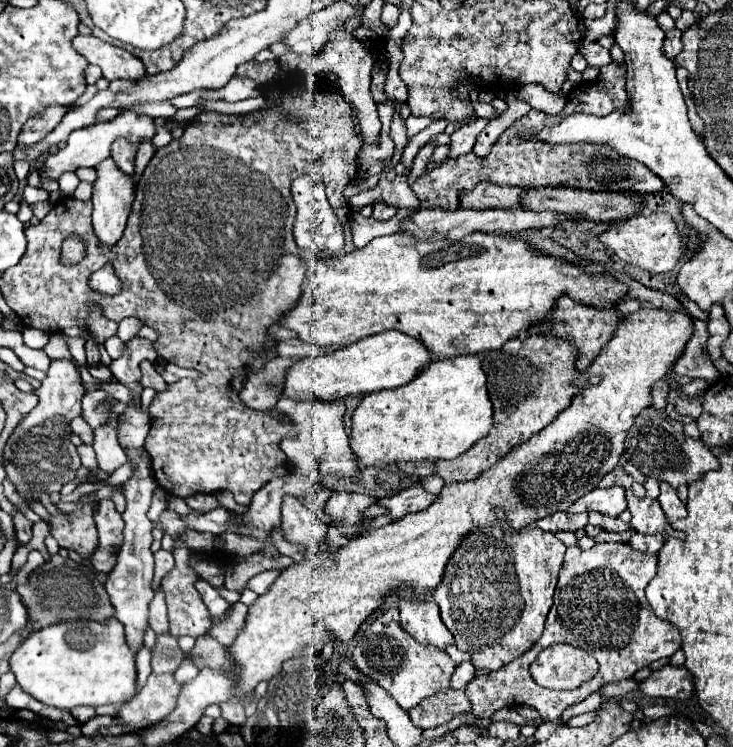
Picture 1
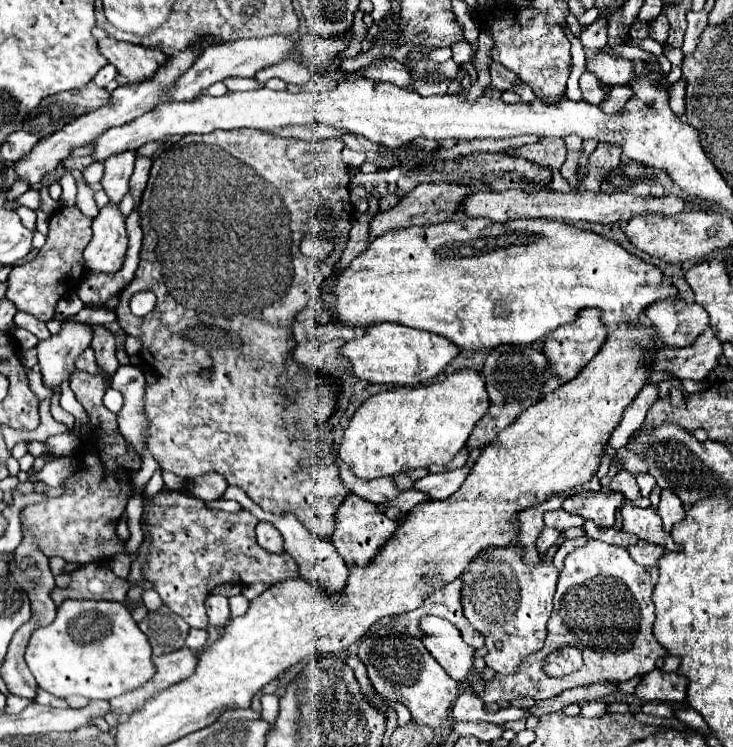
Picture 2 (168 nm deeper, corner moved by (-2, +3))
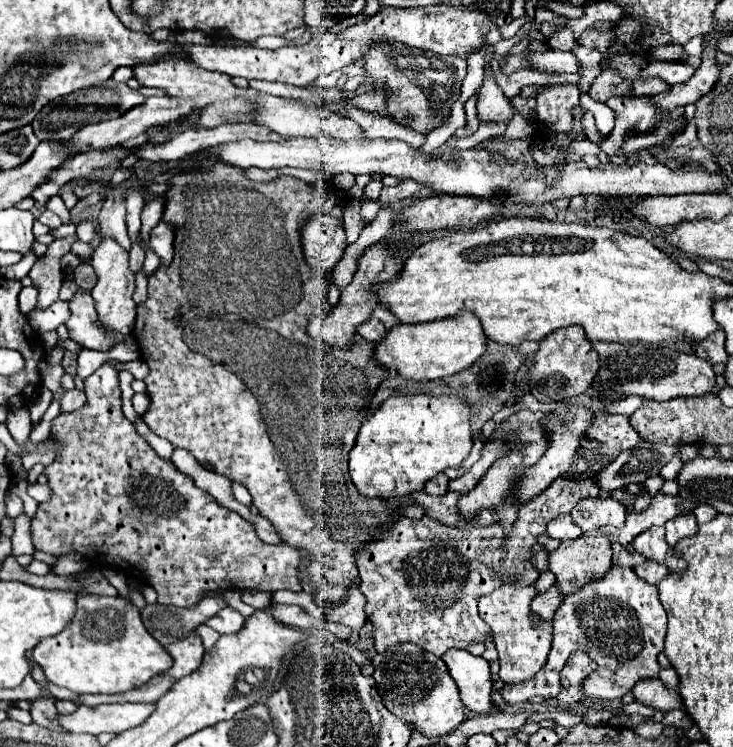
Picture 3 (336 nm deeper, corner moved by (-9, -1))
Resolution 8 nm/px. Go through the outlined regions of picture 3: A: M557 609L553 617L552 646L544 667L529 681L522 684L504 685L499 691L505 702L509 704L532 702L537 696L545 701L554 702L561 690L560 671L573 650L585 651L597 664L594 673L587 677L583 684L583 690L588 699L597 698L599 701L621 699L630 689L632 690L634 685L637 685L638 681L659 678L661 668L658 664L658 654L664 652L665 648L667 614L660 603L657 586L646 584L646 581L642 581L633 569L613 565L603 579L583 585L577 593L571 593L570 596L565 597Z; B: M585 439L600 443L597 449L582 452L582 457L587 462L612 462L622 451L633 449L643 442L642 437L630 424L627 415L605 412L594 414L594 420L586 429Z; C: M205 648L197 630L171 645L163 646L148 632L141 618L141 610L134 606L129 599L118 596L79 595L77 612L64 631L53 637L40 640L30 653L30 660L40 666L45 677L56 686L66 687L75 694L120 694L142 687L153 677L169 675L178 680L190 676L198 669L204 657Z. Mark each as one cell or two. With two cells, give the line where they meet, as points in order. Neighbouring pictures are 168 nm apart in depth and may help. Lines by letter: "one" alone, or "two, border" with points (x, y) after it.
A: one
B: one
C: two, border (165, 646), (172, 660), (165, 674)

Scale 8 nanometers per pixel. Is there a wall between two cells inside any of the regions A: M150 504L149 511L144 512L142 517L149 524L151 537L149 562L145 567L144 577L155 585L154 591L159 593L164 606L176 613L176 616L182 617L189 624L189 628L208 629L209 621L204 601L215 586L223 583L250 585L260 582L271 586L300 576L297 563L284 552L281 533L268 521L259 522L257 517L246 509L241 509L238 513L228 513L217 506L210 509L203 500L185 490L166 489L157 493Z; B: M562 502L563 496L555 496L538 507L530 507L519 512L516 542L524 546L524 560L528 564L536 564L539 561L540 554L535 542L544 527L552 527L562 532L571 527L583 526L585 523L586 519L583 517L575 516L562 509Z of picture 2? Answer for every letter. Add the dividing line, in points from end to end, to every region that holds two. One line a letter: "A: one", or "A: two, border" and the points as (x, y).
A: two, border (260, 522), (255, 526), (256, 542), (269, 552), (284, 552)
B: two, border (561, 508), (549, 510), (543, 515), (543, 521), (546, 526)

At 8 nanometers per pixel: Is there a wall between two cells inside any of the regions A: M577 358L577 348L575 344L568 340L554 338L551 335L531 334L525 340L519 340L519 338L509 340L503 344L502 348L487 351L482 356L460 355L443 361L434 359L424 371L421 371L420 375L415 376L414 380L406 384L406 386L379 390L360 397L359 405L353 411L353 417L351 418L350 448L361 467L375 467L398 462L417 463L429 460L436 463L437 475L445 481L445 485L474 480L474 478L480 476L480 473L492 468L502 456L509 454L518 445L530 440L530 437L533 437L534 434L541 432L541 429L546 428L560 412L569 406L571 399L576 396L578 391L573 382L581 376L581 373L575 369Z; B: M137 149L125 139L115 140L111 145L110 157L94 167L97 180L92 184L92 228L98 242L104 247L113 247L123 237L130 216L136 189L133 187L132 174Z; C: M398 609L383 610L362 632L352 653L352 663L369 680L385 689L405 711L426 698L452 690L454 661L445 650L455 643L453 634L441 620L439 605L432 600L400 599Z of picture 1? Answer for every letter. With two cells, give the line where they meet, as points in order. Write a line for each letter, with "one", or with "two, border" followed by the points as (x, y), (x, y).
A: two, border (481, 356), (481, 369), (492, 405), (492, 425), (467, 450), (451, 459), (435, 462)
B: two, border (110, 156), (121, 171), (131, 175)
C: two, border (398, 609), (400, 625), (414, 639), (444, 651)

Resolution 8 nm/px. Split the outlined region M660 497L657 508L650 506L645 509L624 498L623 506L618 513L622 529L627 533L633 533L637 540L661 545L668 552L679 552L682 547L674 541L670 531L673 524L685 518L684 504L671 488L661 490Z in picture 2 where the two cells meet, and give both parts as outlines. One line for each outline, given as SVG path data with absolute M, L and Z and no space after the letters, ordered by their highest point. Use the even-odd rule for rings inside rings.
M671 488L661 490L660 502L657 505L658 515L661 516L663 530L670 532L673 524L683 521L686 516L684 504Z
M624 498L623 506L618 513L622 521L623 530L633 533L637 540L648 541L655 545L661 545L668 552L681 551L681 545L677 544L671 536L671 532L663 530L661 516L657 508L637 507L630 499Z

